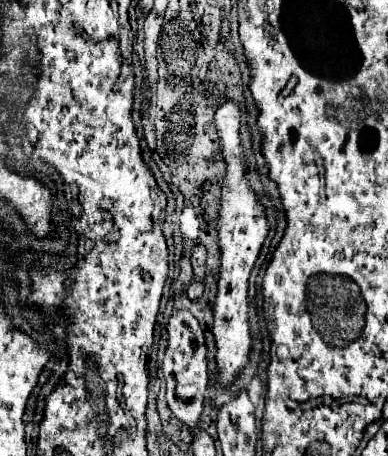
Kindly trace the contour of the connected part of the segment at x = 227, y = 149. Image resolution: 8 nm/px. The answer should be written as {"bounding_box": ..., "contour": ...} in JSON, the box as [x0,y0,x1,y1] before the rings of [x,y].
{"bounding_box":[214,101,268,385],"contour":[[[224,101],[216,111],[216,129],[220,139],[220,149],[228,163],[226,181],[222,183],[222,203],[220,203],[220,219],[218,219],[218,239],[222,249],[220,263],[220,279],[218,279],[218,295],[214,303],[214,339],[218,345],[216,363],[220,371],[222,385],[228,385],[232,377],[246,365],[246,357],[250,351],[250,331],[248,331],[248,277],[252,265],[260,253],[260,247],[268,233],[268,223],[264,217],[264,209],[254,197],[252,189],[244,181],[246,159],[240,149],[238,139],[238,107],[230,101]]]}

